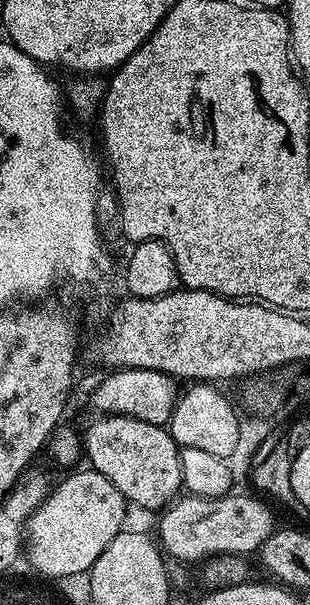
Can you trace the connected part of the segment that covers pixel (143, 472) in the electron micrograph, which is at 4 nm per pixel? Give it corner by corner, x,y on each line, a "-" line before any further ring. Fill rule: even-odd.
109,414
96,417
96,422
87,426
87,431
82,431
81,446
88,458
90,469
101,472
117,492
126,498
132,507
140,506
143,510
162,511
180,497
183,490
183,477
181,476
181,460
179,459
181,448
173,440
170,429
167,426
149,424
145,420
131,418
128,414

